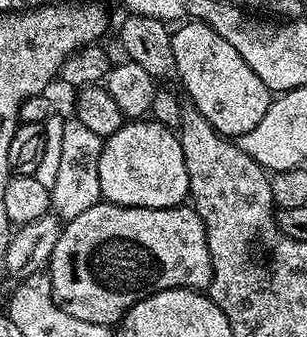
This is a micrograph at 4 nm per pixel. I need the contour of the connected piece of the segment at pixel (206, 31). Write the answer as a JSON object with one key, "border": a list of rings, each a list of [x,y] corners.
{"border":[[[186,21],[173,28],[170,40],[172,57],[176,57],[177,78],[186,86],[189,102],[204,113],[221,135],[239,137],[259,125],[269,109],[272,92],[216,29],[206,23]]]}

